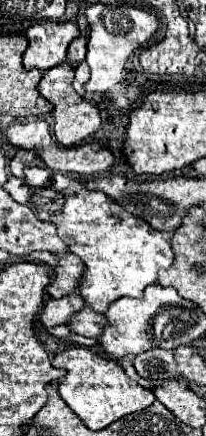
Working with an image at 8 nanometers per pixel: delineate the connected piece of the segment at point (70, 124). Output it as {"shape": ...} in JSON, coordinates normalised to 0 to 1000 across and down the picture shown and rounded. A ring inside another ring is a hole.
{"shape":[[[282,147],[243,161],[214,165],[204,183],[194,183],[194,216],[252,234],[262,243],[262,312],[301,335],[369,335],[388,326],[408,326],[427,312],[447,312],[476,289],[485,289],[485,261],[476,248],[456,239],[437,239],[427,229],[408,229],[359,202],[350,202],[350,183],[359,183],[359,156],[340,147]]]}

